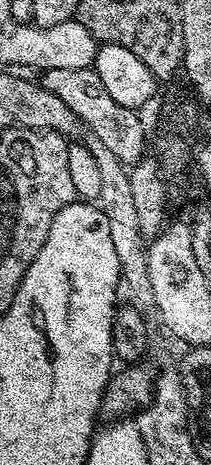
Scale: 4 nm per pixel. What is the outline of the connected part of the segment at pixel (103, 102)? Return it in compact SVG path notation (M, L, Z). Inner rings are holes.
M94 68L44 69L41 73L41 84L45 91L53 91L53 95L57 95L57 99L61 99L61 103L65 103L65 107L69 107L73 115L77 115L80 123L86 128L88 125L91 128L88 129L90 136L101 139L101 143L105 143L105 147L109 147L109 151L117 155L117 159L124 167L132 167L145 157L149 149L149 137L147 139L147 133L143 130L142 119L129 106L122 105L119 102L122 100L116 94L105 91L105 83L101 83Z

